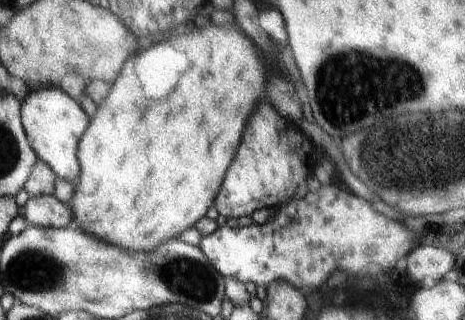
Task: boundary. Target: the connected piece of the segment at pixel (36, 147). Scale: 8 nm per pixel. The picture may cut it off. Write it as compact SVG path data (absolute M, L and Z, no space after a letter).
M48 86L33 89L30 96L20 103L20 107L27 139L37 158L45 161L56 177L76 184L82 173L78 161L78 144L90 125L90 117L86 115L85 109L60 87Z

